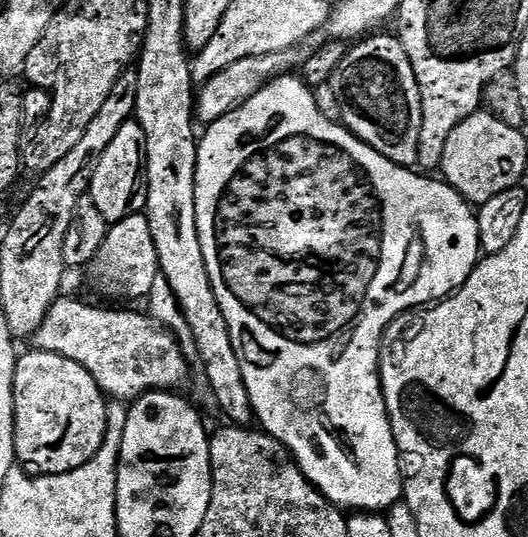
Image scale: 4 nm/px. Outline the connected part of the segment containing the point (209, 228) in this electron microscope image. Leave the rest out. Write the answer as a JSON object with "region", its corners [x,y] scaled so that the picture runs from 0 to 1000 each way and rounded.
{"region":[[[555,136],[530,138],[517,145],[460,197],[432,209],[417,223],[396,229],[388,242],[390,251],[381,251],[375,266],[367,345],[371,425],[379,439],[379,462],[386,469],[386,492],[394,499],[394,521],[402,521],[417,581],[424,581],[424,596],[432,596],[439,648],[447,648],[447,670],[455,670],[455,693],[462,693],[462,715],[477,745],[481,777],[502,806],[513,808],[547,840],[580,892],[634,942],[655,953],[731,953],[737,942],[763,933],[765,892],[761,857],[723,736],[723,620],[767,577],[777,577],[782,570],[803,574],[813,566],[826,566],[877,533],[909,486],[905,400],[892,378],[873,369],[843,337],[754,309],[684,264],[646,227],[621,223],[614,209],[606,209],[597,169]]]}

